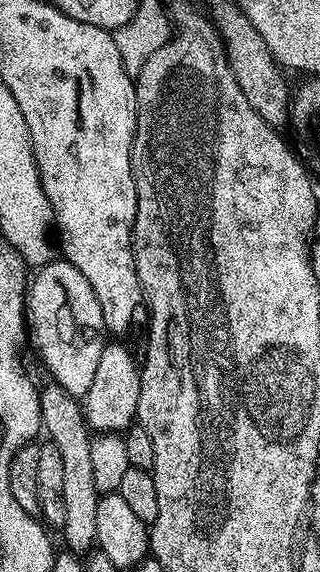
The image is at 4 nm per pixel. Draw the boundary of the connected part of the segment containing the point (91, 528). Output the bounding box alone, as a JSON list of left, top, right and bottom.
[39,382,101,554]

